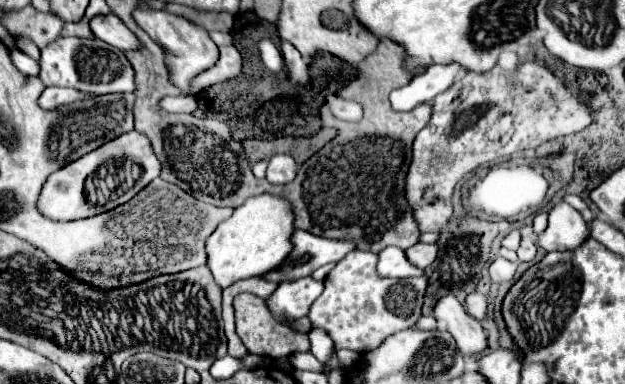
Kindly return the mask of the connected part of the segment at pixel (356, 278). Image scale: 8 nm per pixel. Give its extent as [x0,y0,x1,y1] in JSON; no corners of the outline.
[309,250,429,352]

